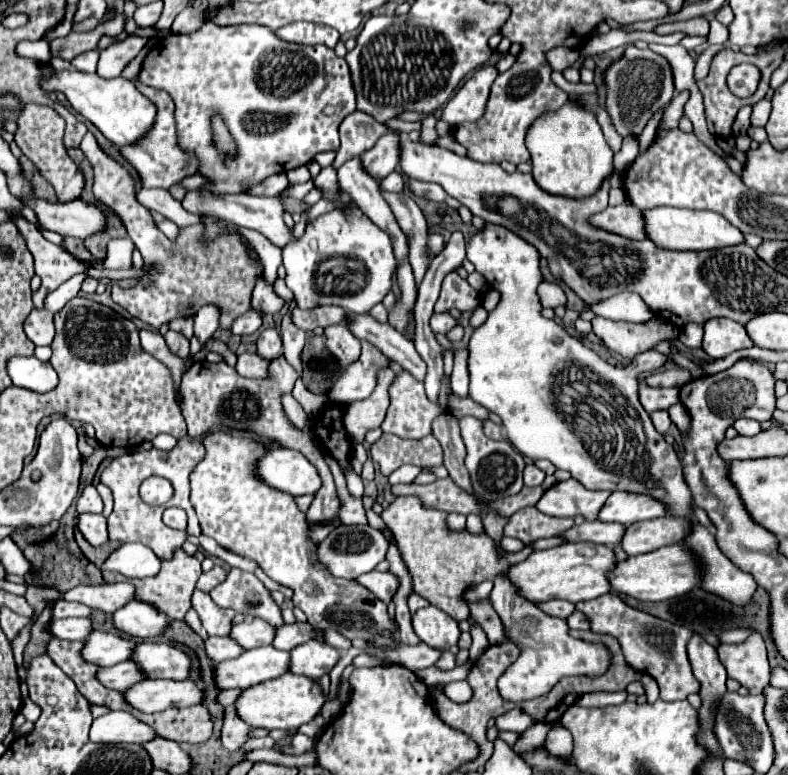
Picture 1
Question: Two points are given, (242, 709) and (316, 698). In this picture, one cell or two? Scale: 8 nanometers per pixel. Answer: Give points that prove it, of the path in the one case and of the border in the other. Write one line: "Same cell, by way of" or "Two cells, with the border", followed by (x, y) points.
Same cell, by way of (279, 709)

